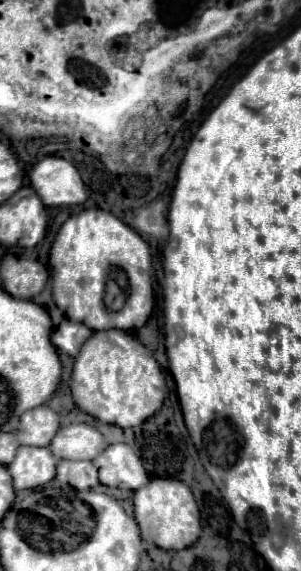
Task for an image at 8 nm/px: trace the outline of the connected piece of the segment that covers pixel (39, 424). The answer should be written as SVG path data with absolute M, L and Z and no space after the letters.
M48 405L34 407L26 411L18 425L18 443L20 445L36 445L48 447L58 431L58 413L52 411Z

